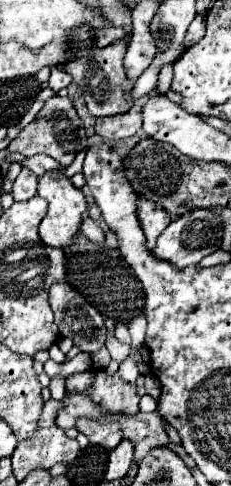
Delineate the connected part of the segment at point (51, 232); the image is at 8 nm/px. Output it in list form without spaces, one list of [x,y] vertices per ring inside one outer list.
[[[47,171],[45,175],[39,177],[39,197],[43,197],[49,203],[49,211],[43,217],[39,225],[39,237],[45,245],[49,247],[65,247],[71,243],[73,235],[79,231],[81,219],[85,217],[87,211],[87,201],[79,189],[73,187],[69,177],[65,177],[61,171]]]

